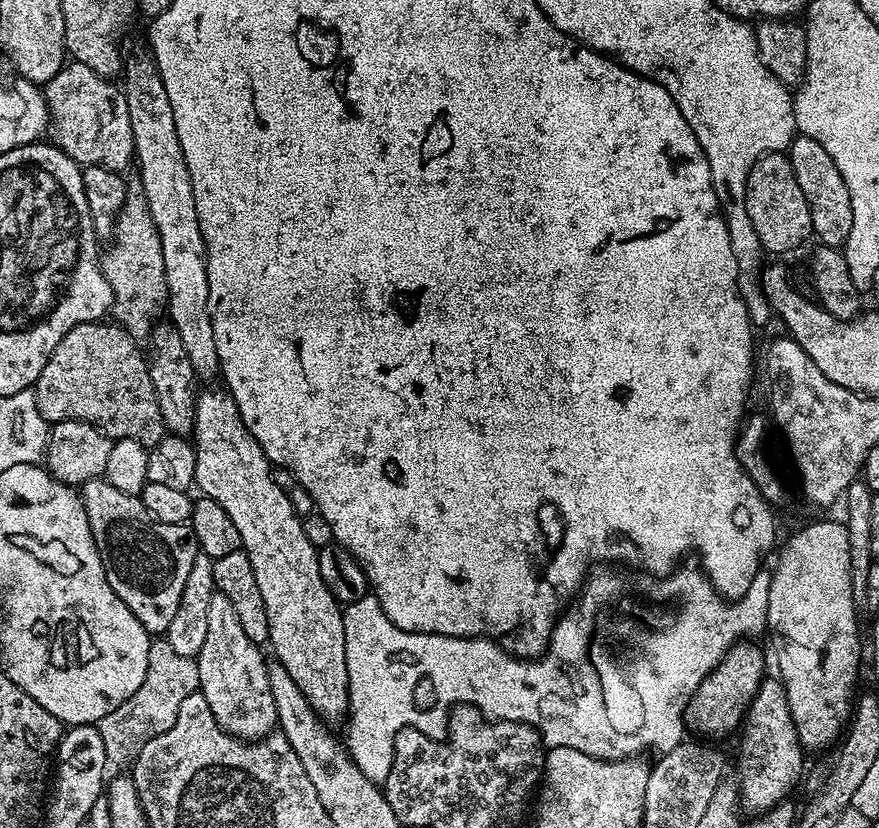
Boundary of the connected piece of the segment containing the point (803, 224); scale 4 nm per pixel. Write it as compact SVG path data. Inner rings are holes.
M768 152L750 170L746 190L746 210L750 210L750 222L758 230L765 253L792 252L804 239L812 236L812 219L806 194L794 178L787 155L783 152Z

